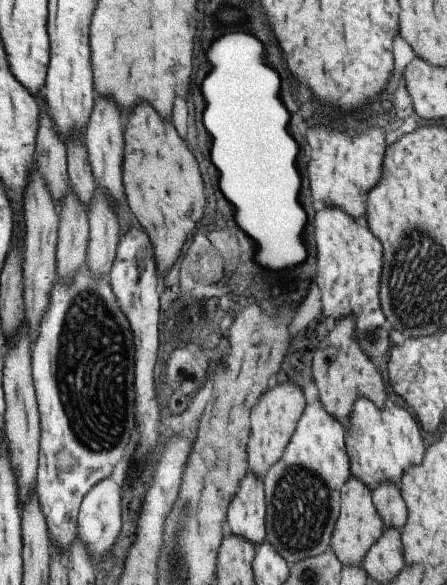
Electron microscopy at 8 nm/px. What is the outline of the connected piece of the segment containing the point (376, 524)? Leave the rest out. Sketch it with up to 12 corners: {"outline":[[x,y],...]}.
{"outline":[[352,476],[340,489],[330,550],[360,566],[383,533],[371,490]]}

